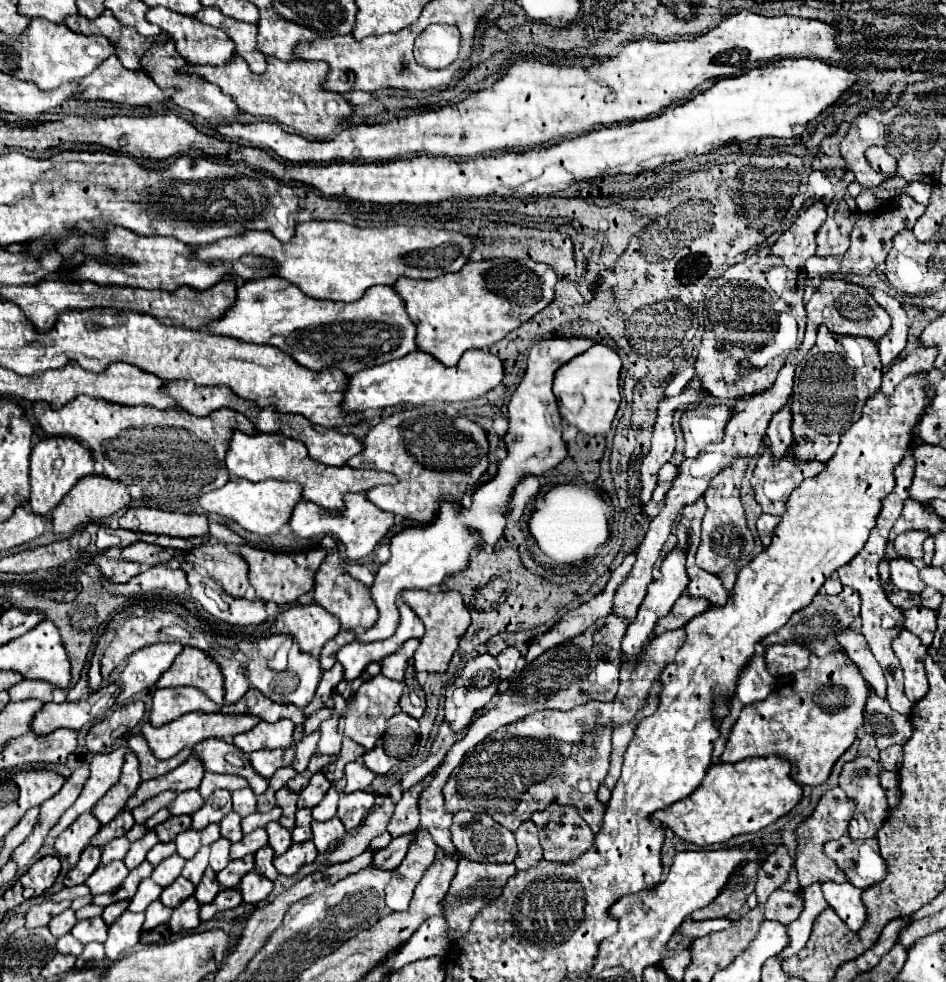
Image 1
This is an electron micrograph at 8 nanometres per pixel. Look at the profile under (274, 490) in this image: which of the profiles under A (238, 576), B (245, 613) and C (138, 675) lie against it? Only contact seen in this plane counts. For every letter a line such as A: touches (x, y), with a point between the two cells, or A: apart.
A: apart
B: apart
C: apart

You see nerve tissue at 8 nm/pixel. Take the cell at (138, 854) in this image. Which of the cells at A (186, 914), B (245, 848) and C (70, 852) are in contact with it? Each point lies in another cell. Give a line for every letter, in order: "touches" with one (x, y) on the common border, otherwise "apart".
A: apart
B: apart
C: apart

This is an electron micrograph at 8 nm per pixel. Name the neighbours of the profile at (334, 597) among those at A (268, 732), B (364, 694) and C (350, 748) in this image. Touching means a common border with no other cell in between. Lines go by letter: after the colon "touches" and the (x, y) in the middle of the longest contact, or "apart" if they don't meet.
A: apart
B: apart
C: apart

